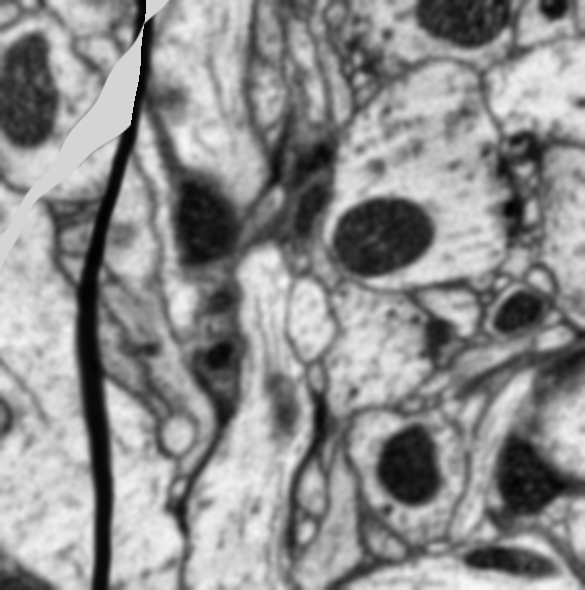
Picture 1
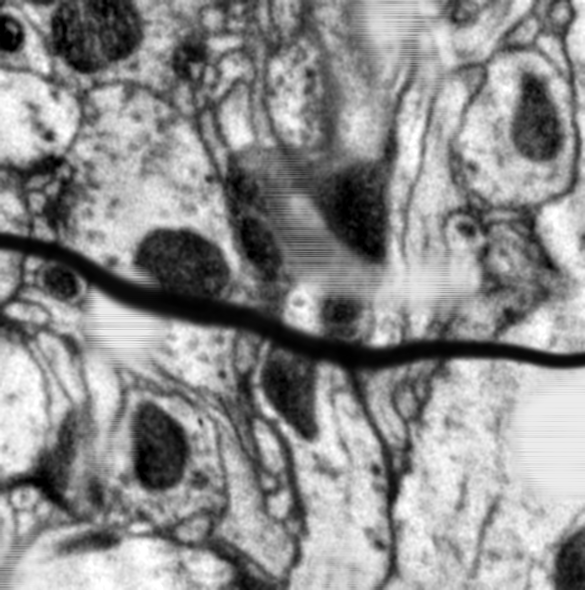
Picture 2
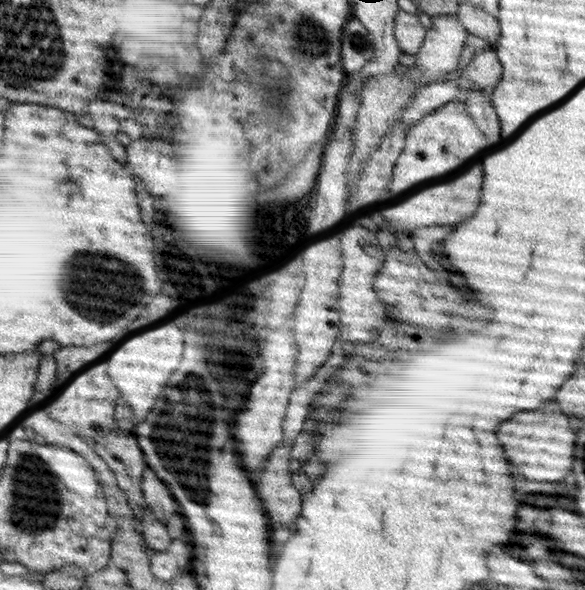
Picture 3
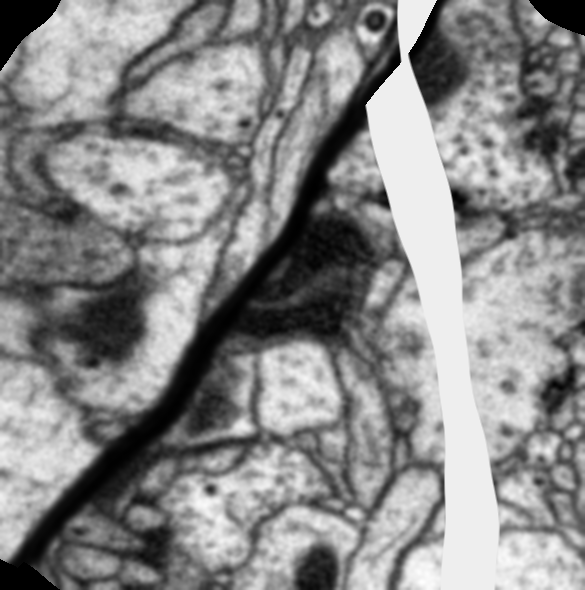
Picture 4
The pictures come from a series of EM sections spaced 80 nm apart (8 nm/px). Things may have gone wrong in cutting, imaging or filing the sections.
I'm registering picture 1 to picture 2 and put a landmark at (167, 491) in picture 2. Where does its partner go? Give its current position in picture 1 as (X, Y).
(417, 516)

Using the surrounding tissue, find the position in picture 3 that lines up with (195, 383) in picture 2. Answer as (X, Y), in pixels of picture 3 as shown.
(81, 433)

